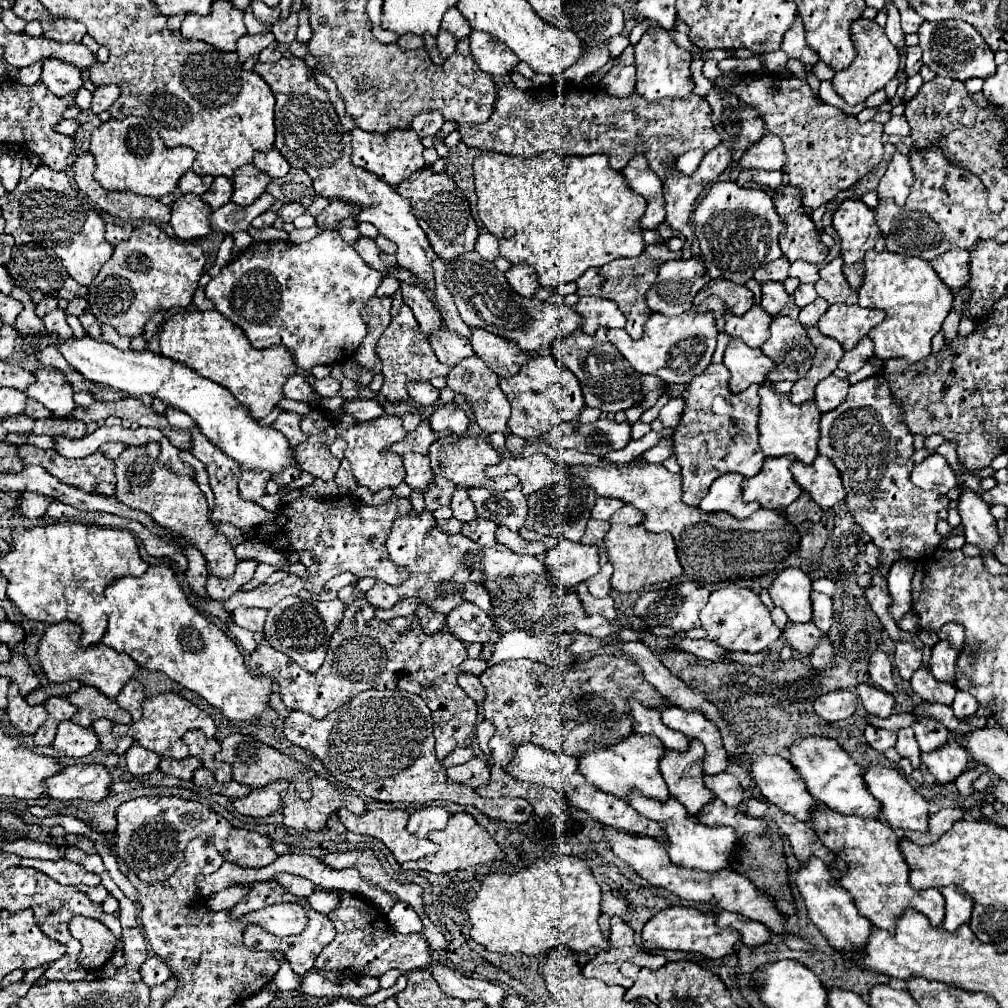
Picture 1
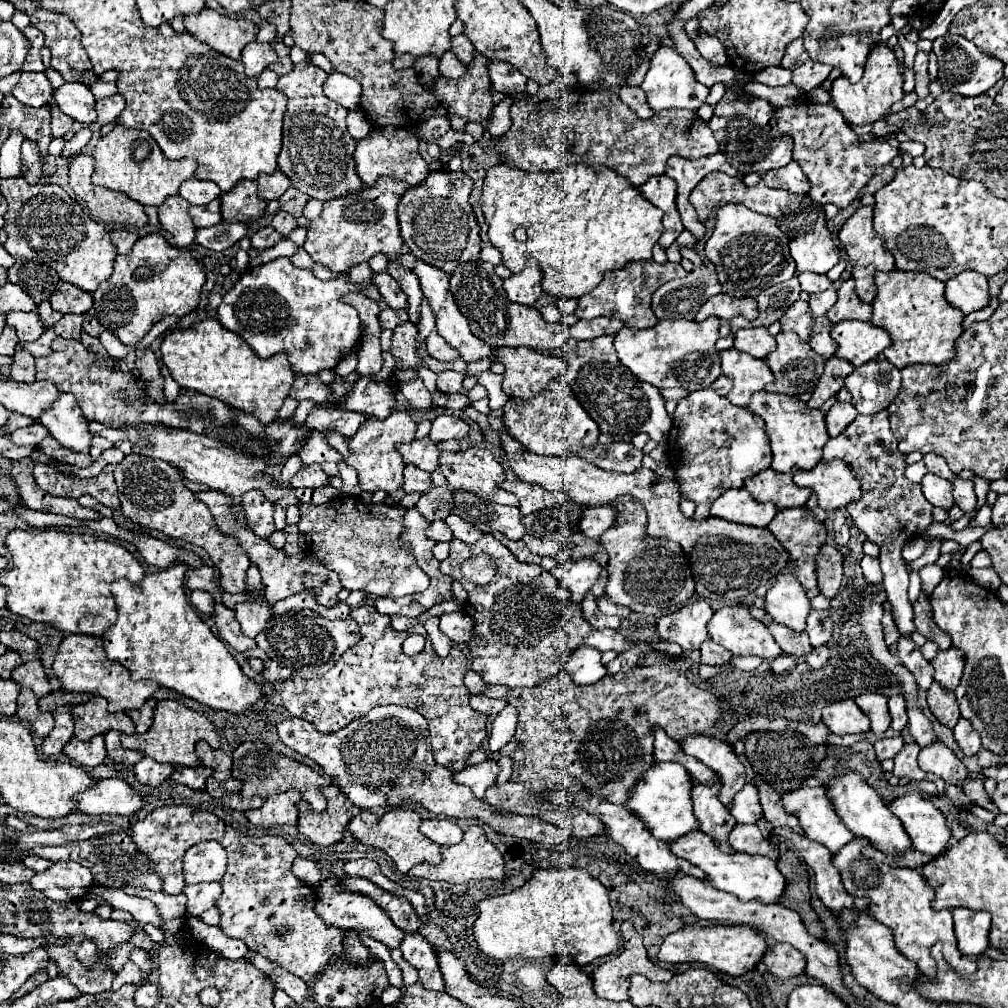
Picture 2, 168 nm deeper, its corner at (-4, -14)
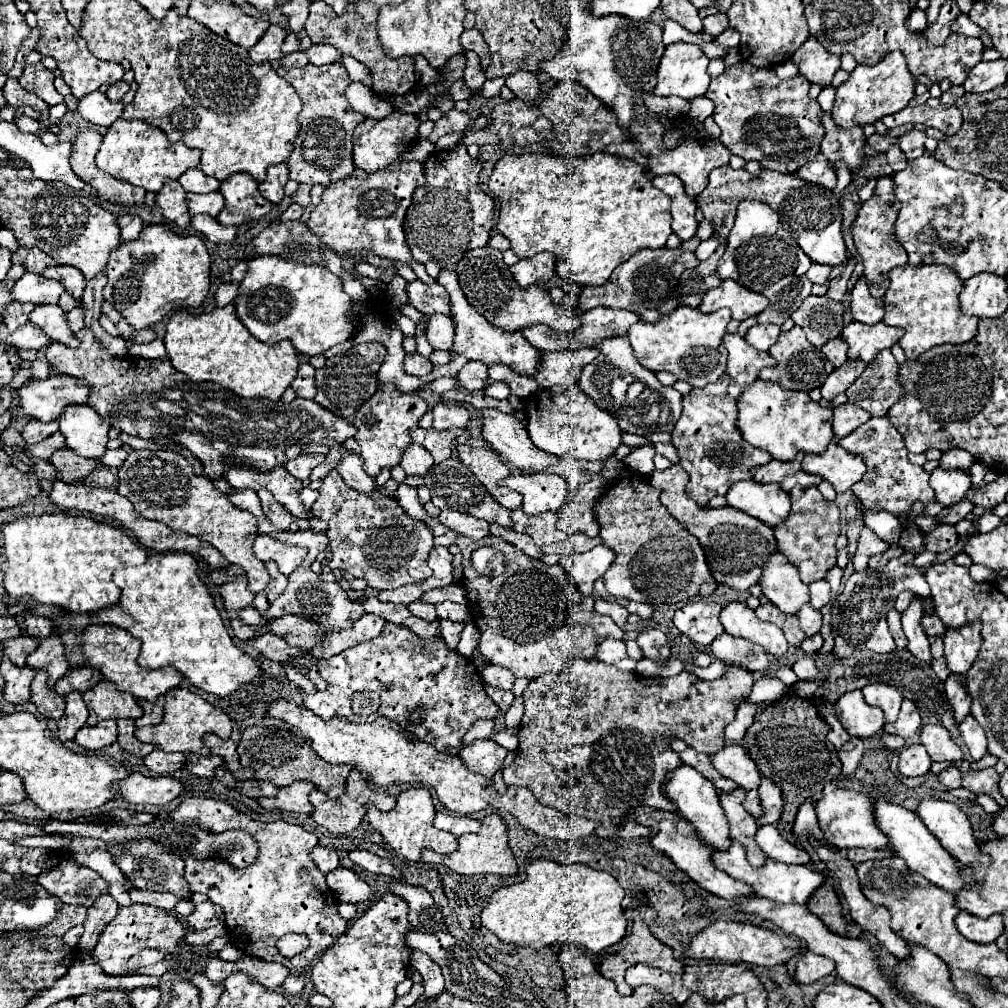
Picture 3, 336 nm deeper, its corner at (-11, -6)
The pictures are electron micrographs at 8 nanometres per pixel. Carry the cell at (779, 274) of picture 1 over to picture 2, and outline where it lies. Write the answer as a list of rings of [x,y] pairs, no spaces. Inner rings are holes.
[[[793,276],[787,282],[781,282],[781,284],[775,284],[767,290],[763,290],[757,296],[759,318],[757,320],[741,320],[739,316],[731,318],[729,320],[731,332],[737,332],[737,330],[749,328],[749,326],[769,326],[771,322],[779,320],[781,314],[799,298],[799,292],[801,292],[801,288],[799,288],[797,276]]]

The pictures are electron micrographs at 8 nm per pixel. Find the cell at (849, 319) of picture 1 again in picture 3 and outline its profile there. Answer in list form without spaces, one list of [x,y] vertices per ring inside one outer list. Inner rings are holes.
[[[850,322],[842,332],[842,340],[850,346],[848,356],[854,360],[860,358],[864,362],[872,362],[876,354],[880,354],[886,348],[892,348],[902,336],[904,336],[904,330],[886,326],[884,322],[876,326]]]

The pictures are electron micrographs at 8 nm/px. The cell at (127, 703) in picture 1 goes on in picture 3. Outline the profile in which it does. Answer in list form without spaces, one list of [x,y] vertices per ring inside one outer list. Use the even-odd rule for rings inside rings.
[[[160,696],[156,702],[146,702],[146,700],[138,700],[138,704],[144,710],[144,716],[136,720],[136,728],[142,726],[150,726],[150,724],[160,724],[162,716],[164,716],[164,698]]]

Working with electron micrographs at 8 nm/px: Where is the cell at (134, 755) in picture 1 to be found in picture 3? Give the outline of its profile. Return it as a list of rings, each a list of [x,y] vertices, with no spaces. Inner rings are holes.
[[[156,748],[144,758],[144,764],[148,766],[148,770],[152,770],[156,774],[170,774],[170,772],[174,772],[186,764],[186,756],[180,752],[170,754],[170,752]]]

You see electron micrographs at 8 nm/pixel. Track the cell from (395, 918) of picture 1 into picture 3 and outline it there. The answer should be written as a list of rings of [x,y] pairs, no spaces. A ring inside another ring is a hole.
[[[414,950],[412,952],[412,966],[422,974],[422,980],[424,980],[424,998],[426,1000],[432,1000],[438,994],[442,994],[442,990],[444,990],[444,978],[442,978],[440,966],[436,966],[436,962],[432,962],[420,950]]]

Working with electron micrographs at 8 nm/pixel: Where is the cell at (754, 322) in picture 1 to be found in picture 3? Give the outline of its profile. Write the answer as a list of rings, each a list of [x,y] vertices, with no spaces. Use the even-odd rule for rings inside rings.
[[[756,324],[746,332],[748,344],[752,344],[758,350],[768,350],[772,344],[776,344],[780,336],[780,326],[776,324]]]

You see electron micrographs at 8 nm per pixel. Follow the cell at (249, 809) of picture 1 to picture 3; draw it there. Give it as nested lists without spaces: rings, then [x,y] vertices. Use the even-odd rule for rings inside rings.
[[[298,780],[286,788],[280,788],[274,798],[274,808],[298,812],[298,814],[312,814],[314,806],[308,800],[312,790],[316,790],[316,786],[306,780]]]

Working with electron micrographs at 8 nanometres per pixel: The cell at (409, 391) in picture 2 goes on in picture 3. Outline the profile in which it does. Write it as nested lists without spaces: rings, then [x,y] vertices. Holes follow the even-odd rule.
[[[406,354],[404,358],[404,370],[406,374],[412,374],[412,376],[426,376],[430,370],[432,370],[432,362],[420,354]]]

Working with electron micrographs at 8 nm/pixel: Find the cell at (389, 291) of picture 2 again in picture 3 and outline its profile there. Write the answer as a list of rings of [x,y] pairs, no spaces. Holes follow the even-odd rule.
[[[414,280],[414,282],[410,282],[406,286],[406,292],[408,292],[410,304],[422,314],[436,314],[436,312],[452,314],[450,312],[448,292],[438,282],[428,286],[428,284],[420,282],[420,280]]]

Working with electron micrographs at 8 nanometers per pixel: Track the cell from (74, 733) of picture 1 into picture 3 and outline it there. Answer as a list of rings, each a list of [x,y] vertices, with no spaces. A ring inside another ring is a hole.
[[[102,720],[100,724],[96,726],[84,726],[76,732],[76,742],[80,746],[84,746],[86,750],[100,750],[108,744],[112,744],[116,740],[116,734],[118,734],[118,728],[116,728],[116,722],[114,720]]]

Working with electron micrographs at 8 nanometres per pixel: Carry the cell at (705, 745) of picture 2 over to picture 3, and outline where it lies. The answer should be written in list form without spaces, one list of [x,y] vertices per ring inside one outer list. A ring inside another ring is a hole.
[[[730,744],[712,756],[712,764],[724,778],[730,778],[740,788],[744,788],[744,792],[746,792],[744,808],[754,818],[762,818],[764,810],[760,806],[760,796],[758,796],[758,786],[760,786],[762,776],[756,768],[756,762],[752,762],[748,750],[744,746]]]

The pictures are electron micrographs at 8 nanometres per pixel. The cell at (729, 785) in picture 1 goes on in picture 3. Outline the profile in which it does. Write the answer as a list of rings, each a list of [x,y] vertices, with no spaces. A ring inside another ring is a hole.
[[[762,778],[760,798],[762,798],[762,806],[764,806],[764,812],[766,812],[766,814],[764,814],[764,818],[760,818],[758,822],[760,822],[760,824],[776,824],[776,822],[780,820],[782,806],[784,806],[780,788],[778,788],[772,780]]]

